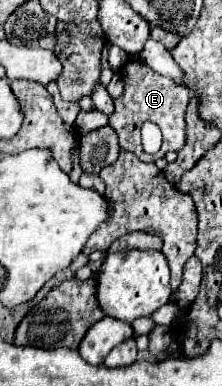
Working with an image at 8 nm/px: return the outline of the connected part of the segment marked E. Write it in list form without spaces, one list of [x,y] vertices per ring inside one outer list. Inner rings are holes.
[[[126,64],[120,70],[122,82],[124,82],[124,94],[114,100],[114,112],[110,114],[110,126],[120,136],[120,148],[134,152],[142,162],[154,162],[158,158],[164,158],[168,150],[180,152],[186,144],[186,122],[184,112],[190,100],[190,92],[184,86],[174,84],[170,78],[150,70],[146,64]],[[150,120],[160,126],[162,130],[162,148],[156,154],[146,154],[140,142],[140,126]]]

